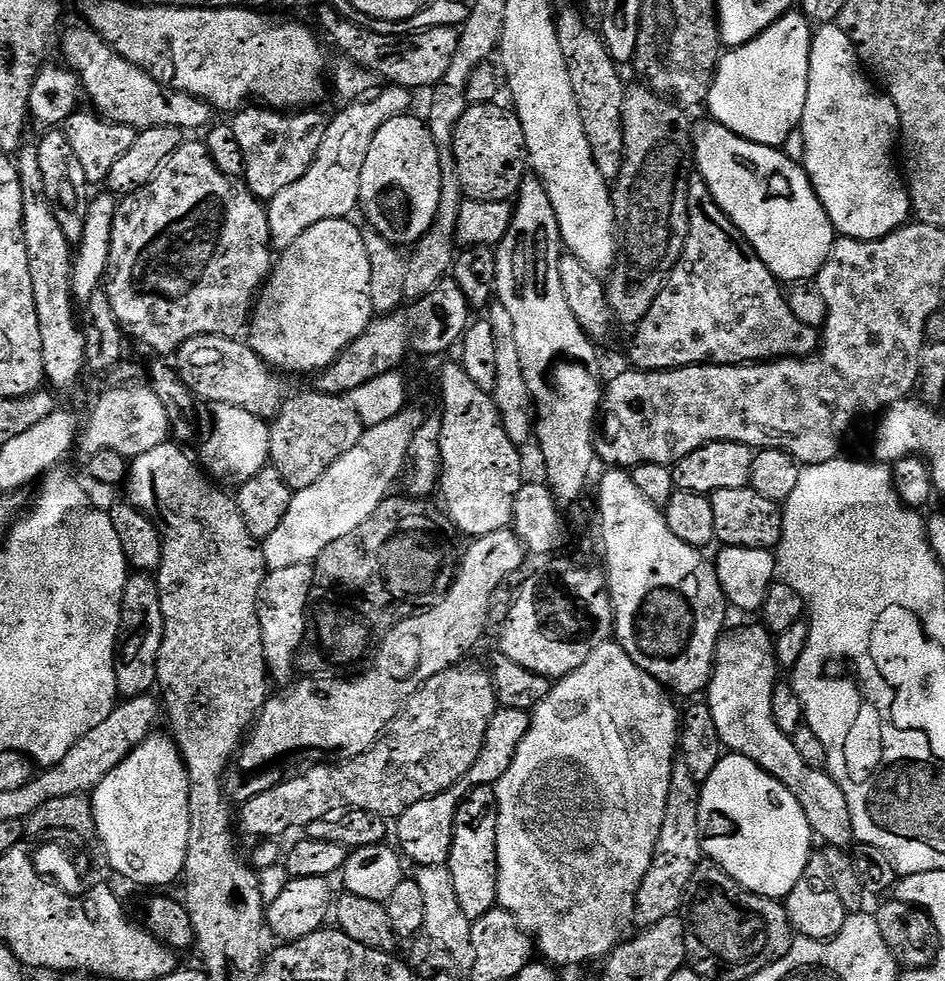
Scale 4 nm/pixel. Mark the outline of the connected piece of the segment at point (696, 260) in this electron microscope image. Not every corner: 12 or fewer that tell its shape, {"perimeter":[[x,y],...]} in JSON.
{"perimeter":[[688,178],[680,260],[641,372],[811,356],[781,281]]}

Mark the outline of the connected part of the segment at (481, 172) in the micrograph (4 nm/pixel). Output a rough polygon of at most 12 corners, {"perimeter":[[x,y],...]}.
{"perimeter":[[469,104],[450,151],[469,200],[511,201],[530,172],[522,122]]}

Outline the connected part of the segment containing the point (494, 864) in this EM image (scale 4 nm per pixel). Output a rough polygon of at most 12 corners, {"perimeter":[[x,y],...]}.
{"perimeter":[[498,798],[460,802],[446,867],[466,918],[498,898]]}

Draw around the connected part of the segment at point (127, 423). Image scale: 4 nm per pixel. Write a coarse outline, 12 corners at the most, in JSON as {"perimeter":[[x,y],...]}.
{"perimeter":[[143,383],[97,398],[79,447],[146,454],[169,439],[166,406]]}

